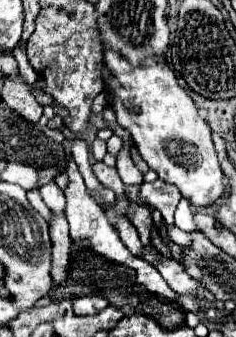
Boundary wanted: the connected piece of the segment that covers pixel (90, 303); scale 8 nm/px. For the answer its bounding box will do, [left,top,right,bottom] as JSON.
[73,297,109,315]

